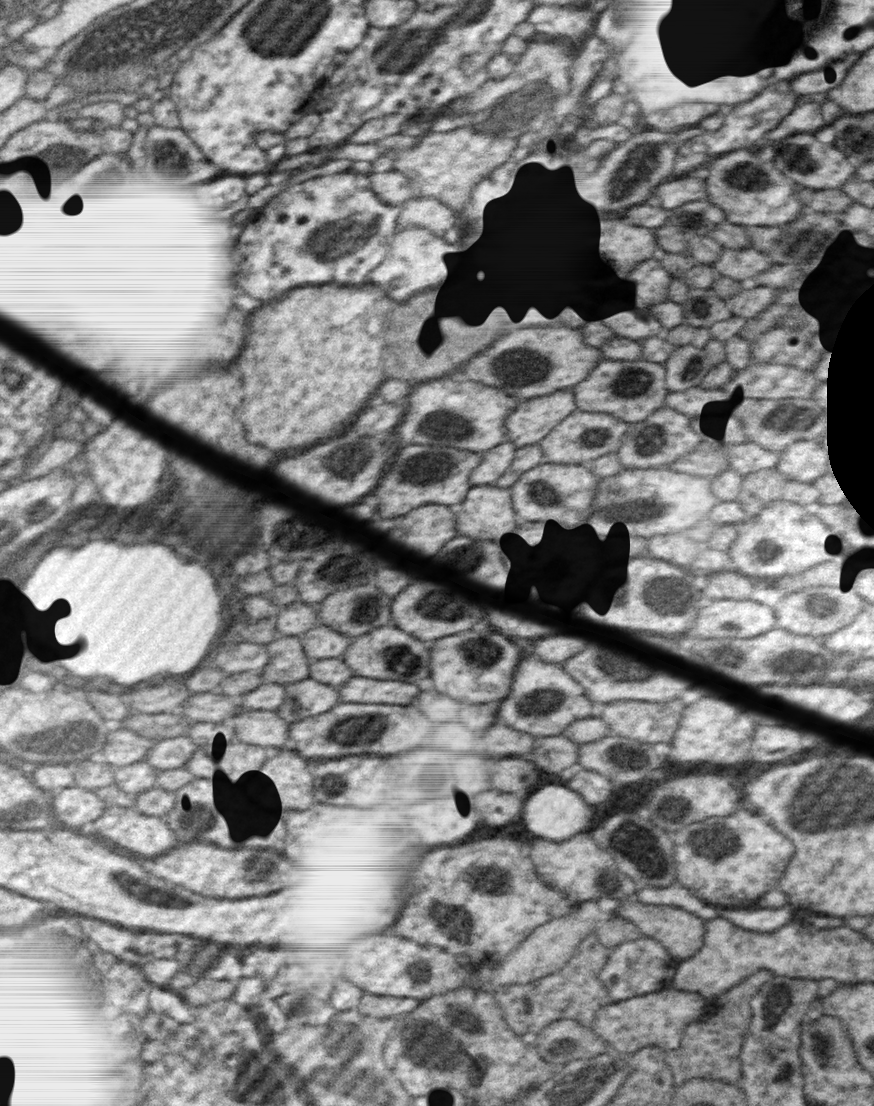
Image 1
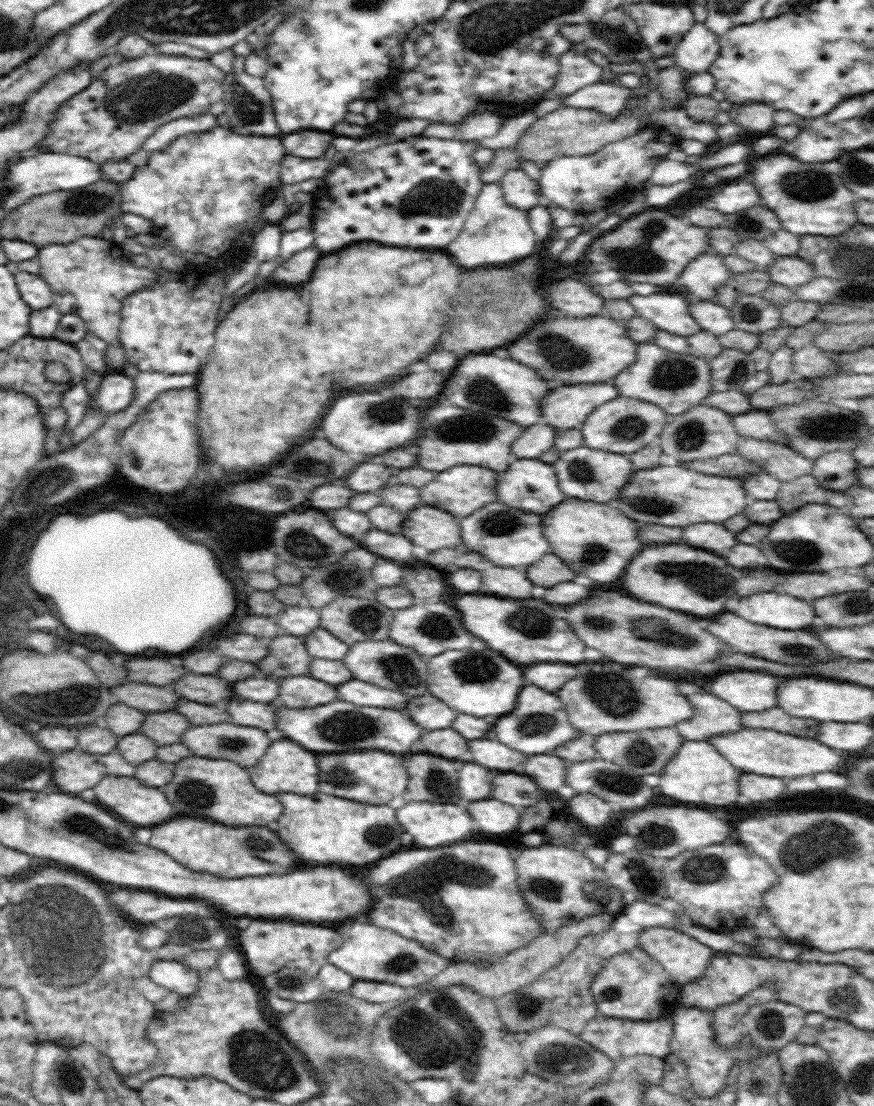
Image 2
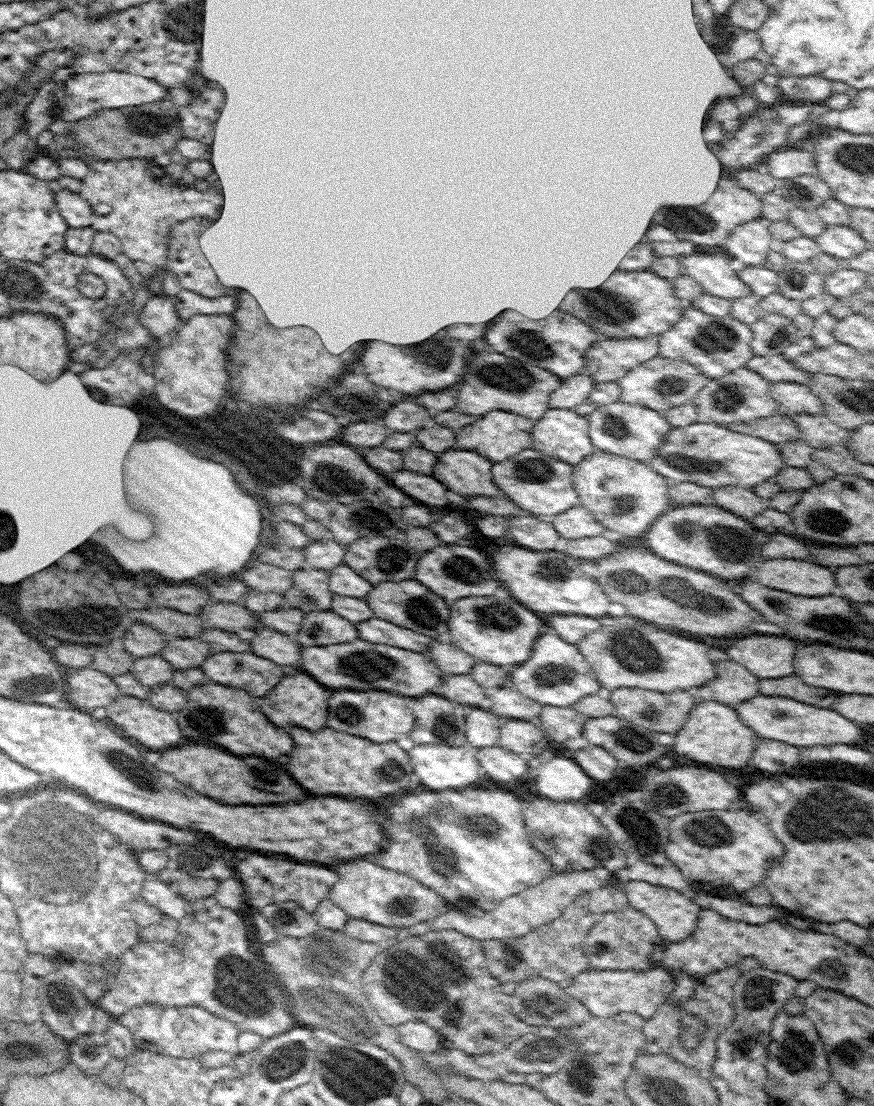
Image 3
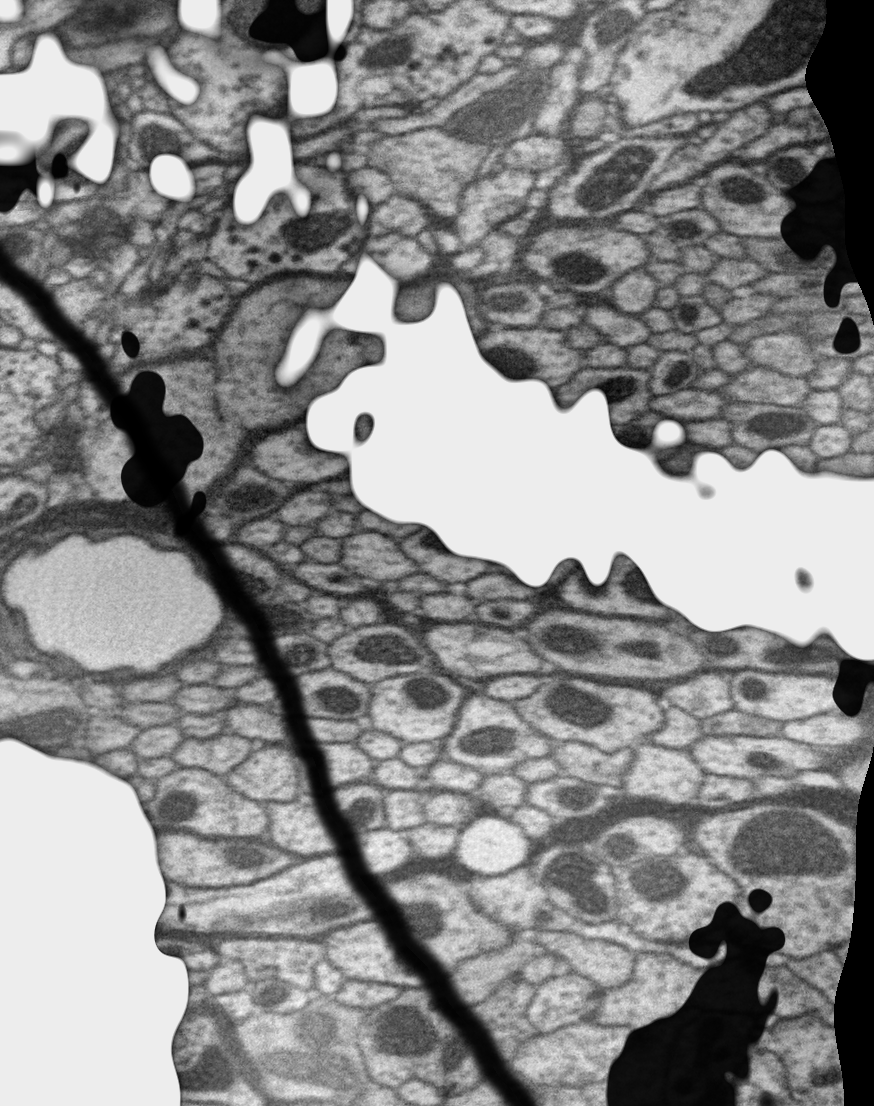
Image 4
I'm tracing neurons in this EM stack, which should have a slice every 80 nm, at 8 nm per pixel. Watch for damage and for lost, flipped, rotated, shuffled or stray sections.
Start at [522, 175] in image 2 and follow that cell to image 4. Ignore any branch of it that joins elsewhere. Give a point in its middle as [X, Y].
[402, 214]

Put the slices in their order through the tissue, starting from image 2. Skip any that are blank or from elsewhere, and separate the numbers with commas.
2, 3, 1, 4

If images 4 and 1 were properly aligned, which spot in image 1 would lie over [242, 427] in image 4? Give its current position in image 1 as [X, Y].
[272, 455]

